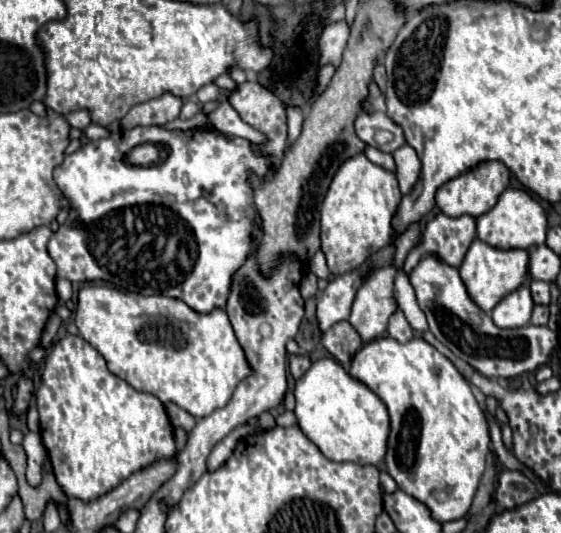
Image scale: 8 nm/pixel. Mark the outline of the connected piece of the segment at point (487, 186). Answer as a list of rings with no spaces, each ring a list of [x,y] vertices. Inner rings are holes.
[[[500,161],[478,163],[474,169],[462,173],[442,185],[436,191],[436,205],[440,207],[442,213],[446,213],[450,217],[458,217],[458,215],[478,217],[478,215],[490,211],[490,207],[494,207],[494,203],[498,201],[498,195],[508,187],[508,181],[510,181],[510,171],[504,163],[500,163]]]

